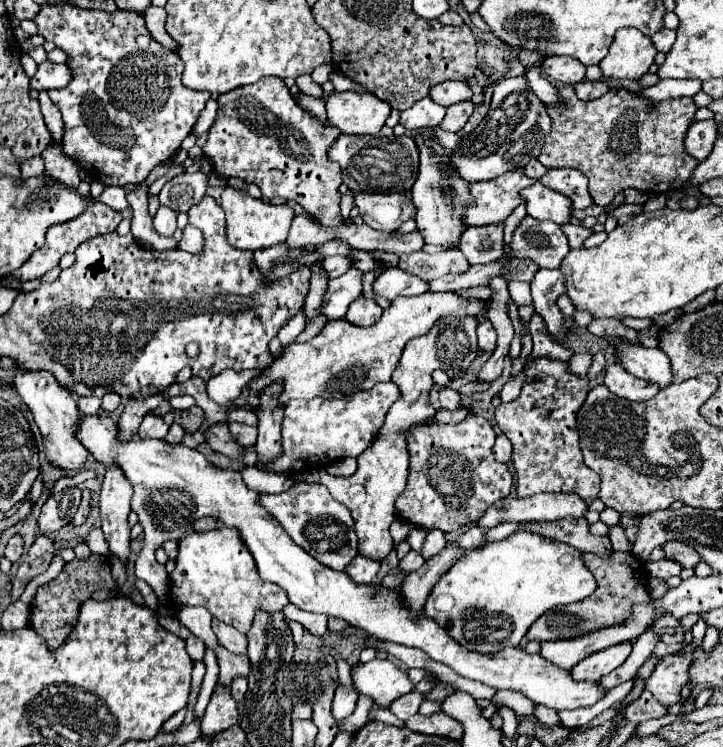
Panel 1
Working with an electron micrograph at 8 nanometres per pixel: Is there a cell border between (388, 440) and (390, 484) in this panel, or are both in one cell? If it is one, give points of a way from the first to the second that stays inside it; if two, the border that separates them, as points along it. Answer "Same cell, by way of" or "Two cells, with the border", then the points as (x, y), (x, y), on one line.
Same cell, by way of (396, 481)

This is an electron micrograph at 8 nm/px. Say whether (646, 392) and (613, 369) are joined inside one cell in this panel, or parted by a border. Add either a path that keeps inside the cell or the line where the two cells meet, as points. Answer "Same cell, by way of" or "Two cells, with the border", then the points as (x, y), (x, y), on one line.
Same cell, by way of (636, 391)

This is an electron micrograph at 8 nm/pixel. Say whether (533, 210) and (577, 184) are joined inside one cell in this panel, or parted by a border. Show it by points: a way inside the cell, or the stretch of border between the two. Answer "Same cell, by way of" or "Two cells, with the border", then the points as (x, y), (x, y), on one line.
Two cells, with the border (539, 181), (544, 186), (570, 199), (573, 209)

